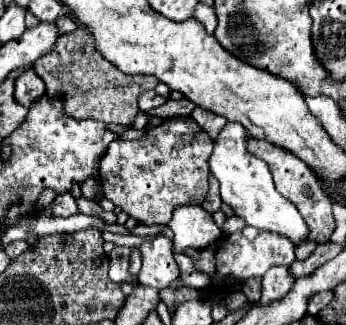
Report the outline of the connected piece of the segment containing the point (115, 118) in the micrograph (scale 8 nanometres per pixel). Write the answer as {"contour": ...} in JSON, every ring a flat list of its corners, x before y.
{"contour":[[76,29,68,35,60,35,56,39,54,51,42,55,40,59,34,61,34,71,42,77,46,83,46,93,48,95,64,95,64,111,66,115,74,119,94,119,102,123,120,123,120,125,130,125,138,113,138,97,144,91,150,91,156,87,156,79,150,75,126,75,118,71,112,63,108,63,96,49,90,39,90,35,84,29]]}

